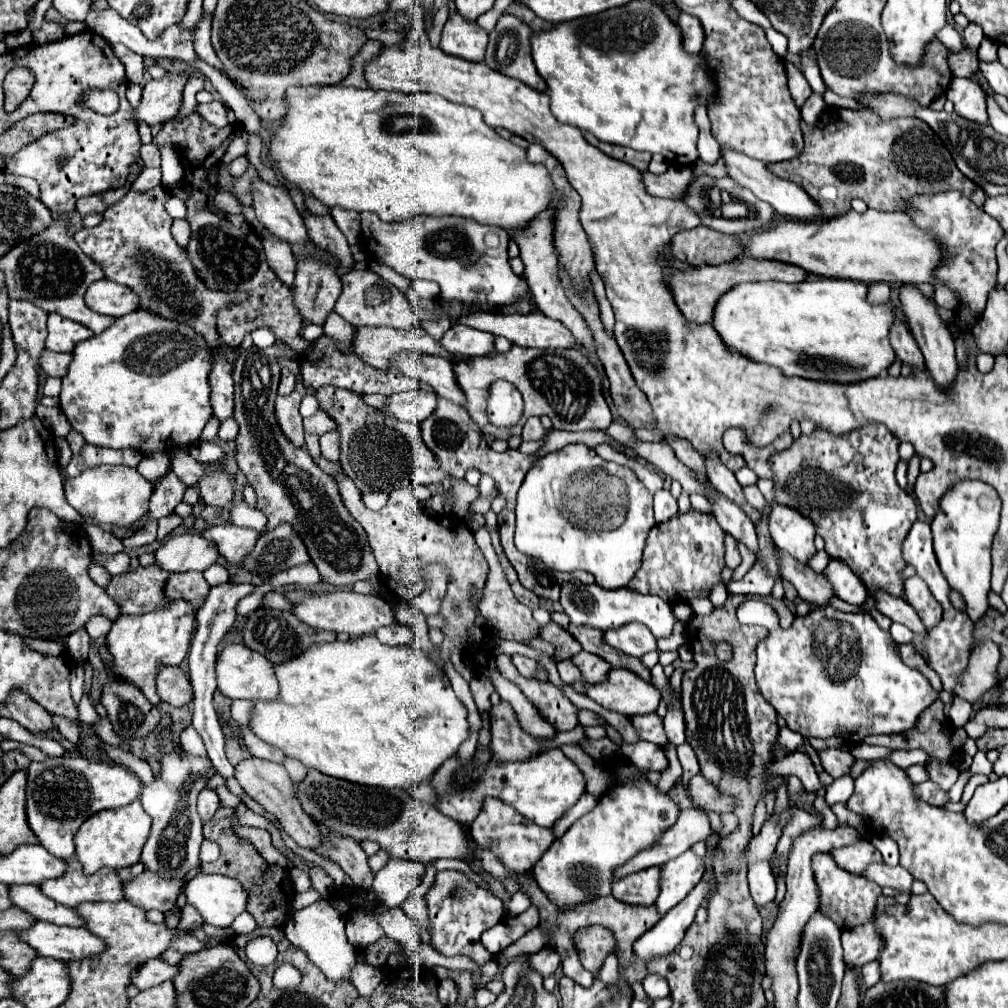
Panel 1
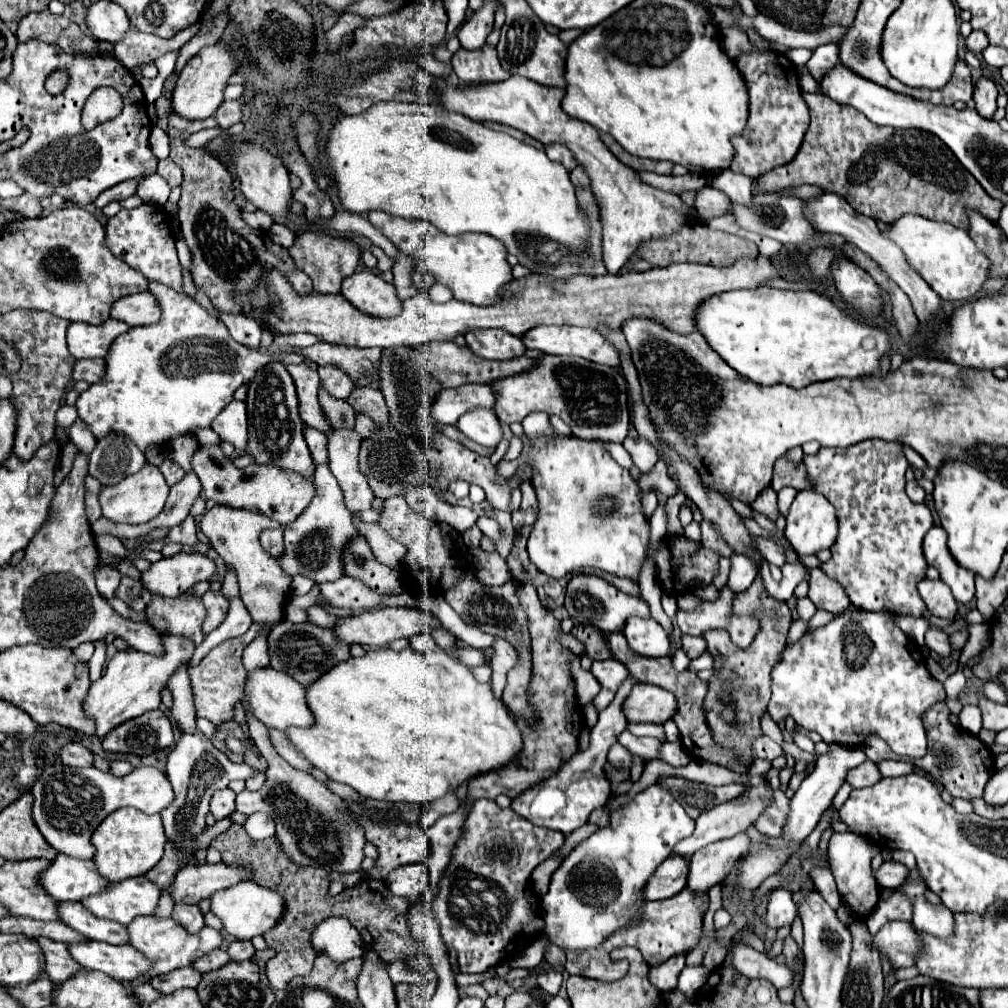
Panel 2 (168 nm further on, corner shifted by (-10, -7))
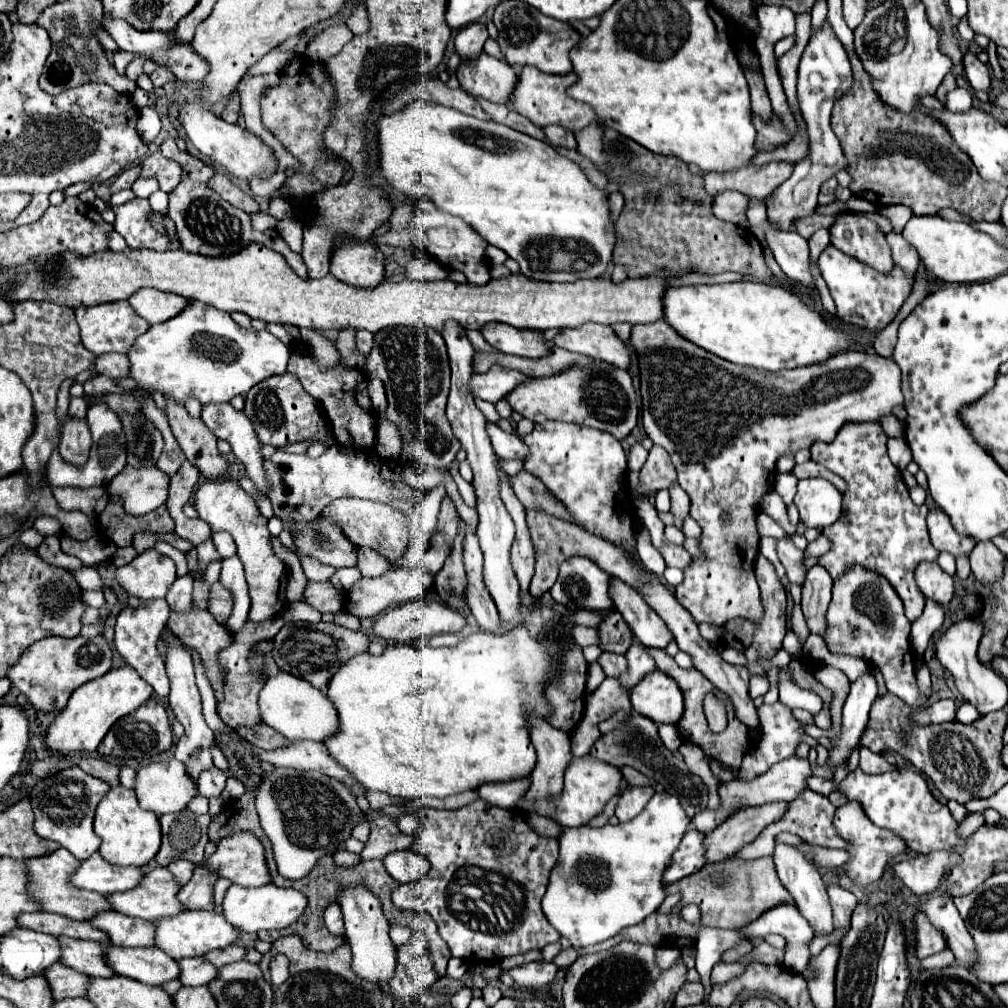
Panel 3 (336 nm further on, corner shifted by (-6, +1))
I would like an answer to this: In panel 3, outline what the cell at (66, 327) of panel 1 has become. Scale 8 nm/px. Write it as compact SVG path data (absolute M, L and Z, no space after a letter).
M112 301L94 307L76 307L74 313L76 313L76 323L80 327L82 345L94 355L102 355L110 351L126 353L130 349L130 343L134 343L134 339L150 327L150 323L146 323L142 317L134 315L132 307L126 301Z

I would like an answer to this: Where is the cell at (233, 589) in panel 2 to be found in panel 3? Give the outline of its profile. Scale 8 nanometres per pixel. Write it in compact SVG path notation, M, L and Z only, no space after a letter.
M218 533L218 535L212 535L212 539L214 539L216 551L220 553L222 559L230 559L236 553L236 545L234 545L234 539L230 539L230 535Z

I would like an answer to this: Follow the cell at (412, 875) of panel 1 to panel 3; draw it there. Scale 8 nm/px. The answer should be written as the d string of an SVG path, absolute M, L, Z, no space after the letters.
M408 849L408 851L398 851L398 853L386 855L384 867L398 883L412 883L412 881L422 879L422 875L428 873L430 861L426 857L414 853L412 849Z

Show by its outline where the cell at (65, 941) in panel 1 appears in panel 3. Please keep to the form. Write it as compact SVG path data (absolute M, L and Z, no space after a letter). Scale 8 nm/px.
M106 947L104 959L108 967L122 977L130 977L148 985L162 985L178 977L178 965L158 947Z

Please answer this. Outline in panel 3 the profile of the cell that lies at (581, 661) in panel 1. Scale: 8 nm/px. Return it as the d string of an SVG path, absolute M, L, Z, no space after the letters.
M602 653L600 659L598 659L602 671L606 673L606 677L618 677L624 669L626 669L626 659L624 655L618 655L618 653Z

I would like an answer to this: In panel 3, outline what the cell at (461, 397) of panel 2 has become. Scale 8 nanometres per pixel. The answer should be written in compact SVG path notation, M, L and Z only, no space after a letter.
M494 365L490 367L488 373L482 375L474 373L470 377L468 389L474 397L480 397L490 403L498 403L514 389L514 383L522 383L522 379L526 379L526 375L522 375L520 371L510 371Z

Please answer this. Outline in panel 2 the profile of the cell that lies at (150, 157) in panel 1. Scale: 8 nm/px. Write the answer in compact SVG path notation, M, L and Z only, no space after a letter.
M172 159L158 161L158 173L168 181L170 187L178 187L182 183L182 169L172 163Z

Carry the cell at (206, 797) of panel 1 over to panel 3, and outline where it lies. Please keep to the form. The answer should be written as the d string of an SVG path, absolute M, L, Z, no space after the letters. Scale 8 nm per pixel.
M214 769L214 771L204 771L198 779L198 793L204 795L204 797L220 797L224 787L226 787L226 779L228 775L222 773L220 769Z

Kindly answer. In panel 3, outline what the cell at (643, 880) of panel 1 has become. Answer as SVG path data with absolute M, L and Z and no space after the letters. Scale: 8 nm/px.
M694 829L684 833L680 847L674 851L672 861L664 871L664 883L676 883L678 879L692 875L704 865L702 863L702 839L704 835Z

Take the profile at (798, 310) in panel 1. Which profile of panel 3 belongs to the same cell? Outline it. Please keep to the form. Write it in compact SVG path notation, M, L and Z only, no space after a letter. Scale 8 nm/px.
M760 281L670 287L664 295L664 319L702 349L730 363L764 371L822 365L854 343L852 335L834 329L790 289Z

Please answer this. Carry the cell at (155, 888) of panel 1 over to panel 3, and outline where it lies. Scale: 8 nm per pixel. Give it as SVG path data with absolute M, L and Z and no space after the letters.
M250 833L222 839L216 853L202 865L218 877L230 879L242 887L258 887L270 881L264 847Z

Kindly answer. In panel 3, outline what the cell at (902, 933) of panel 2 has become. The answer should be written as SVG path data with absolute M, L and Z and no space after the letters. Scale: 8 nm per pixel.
M916 913L914 915L914 937L916 937L916 957L924 959L928 955L934 955L946 947L946 941L926 923L926 915Z

